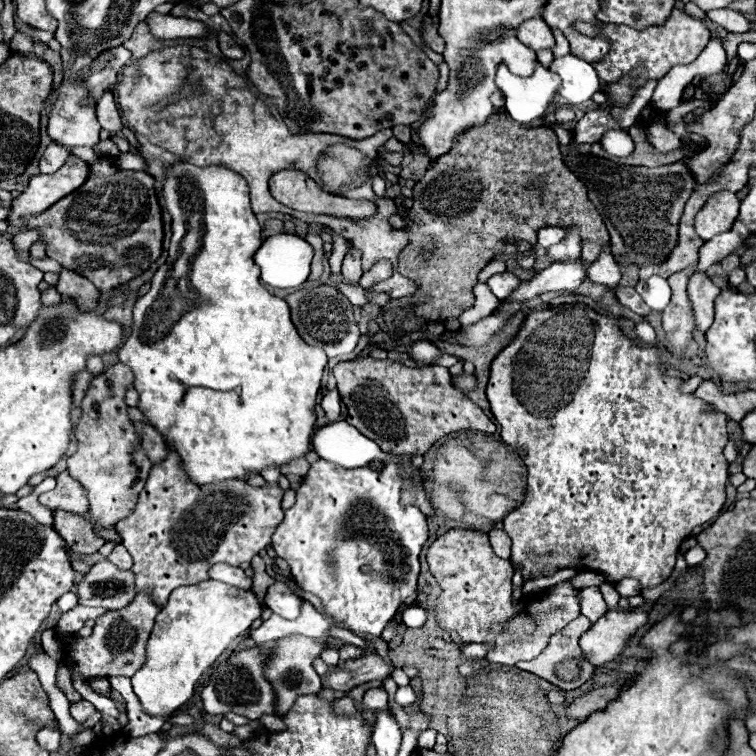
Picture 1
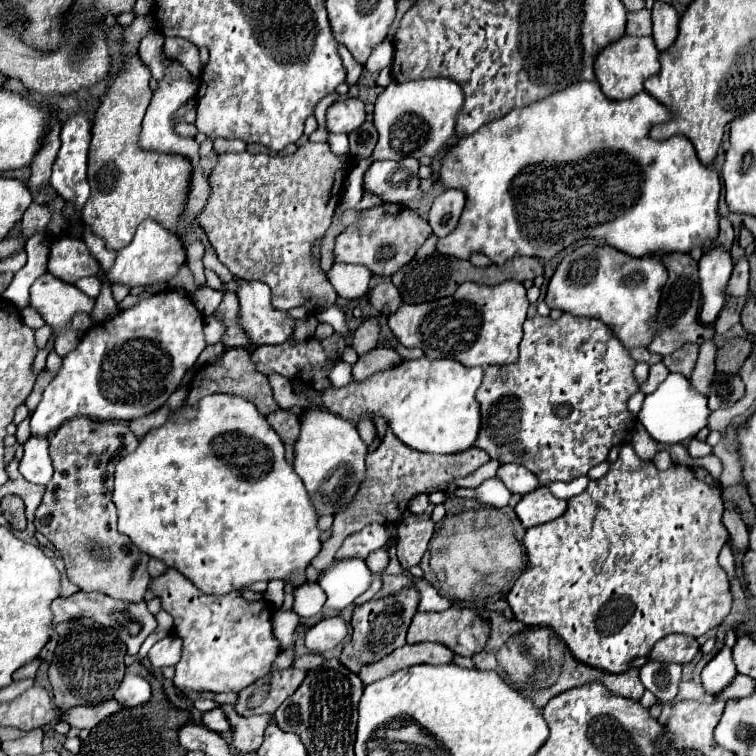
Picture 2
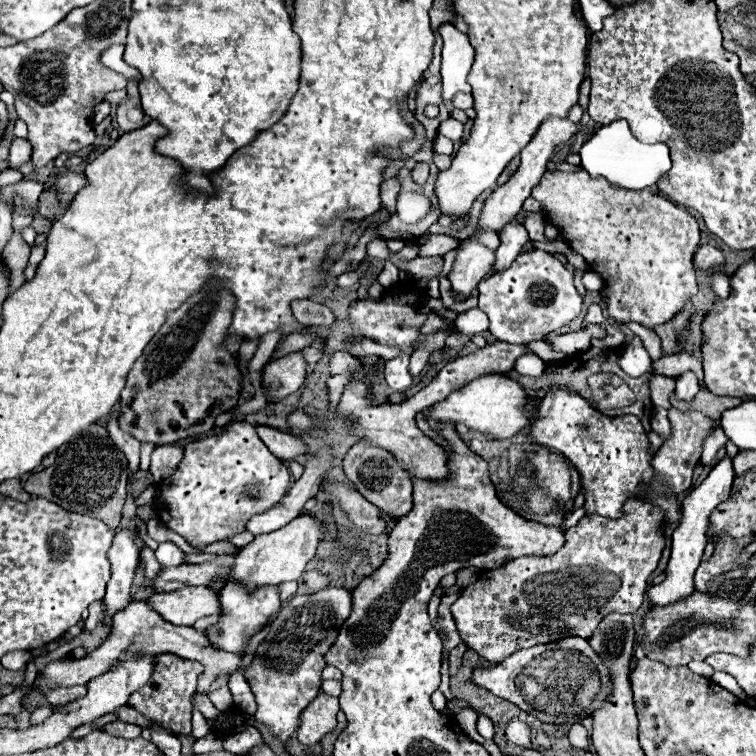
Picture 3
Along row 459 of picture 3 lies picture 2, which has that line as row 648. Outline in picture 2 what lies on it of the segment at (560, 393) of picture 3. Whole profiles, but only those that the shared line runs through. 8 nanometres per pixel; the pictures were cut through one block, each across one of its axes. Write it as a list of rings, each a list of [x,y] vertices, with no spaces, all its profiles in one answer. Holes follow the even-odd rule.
[[[626,442],[620,450],[618,460],[610,466],[606,476],[602,476],[598,480],[590,480],[588,488],[582,494],[570,498],[568,508],[560,518],[540,524],[540,526],[532,526],[526,530],[526,534],[522,538],[522,546],[526,548],[528,562],[526,562],[524,572],[518,576],[518,580],[514,582],[512,590],[506,596],[506,600],[514,612],[514,618],[526,626],[540,626],[540,628],[546,626],[546,628],[554,630],[554,634],[568,646],[568,650],[572,652],[572,656],[578,662],[594,666],[604,672],[612,672],[612,674],[622,674],[622,672],[630,670],[632,660],[638,656],[646,656],[652,650],[652,646],[666,634],[682,632],[682,634],[698,638],[698,636],[706,634],[708,630],[716,628],[730,614],[730,608],[732,608],[732,594],[730,594],[728,578],[718,564],[718,554],[728,538],[728,532],[722,524],[722,514],[724,514],[724,504],[722,504],[720,492],[716,488],[710,488],[702,480],[698,480],[690,466],[672,464],[668,470],[658,470],[654,466],[654,462],[640,460],[636,456],[636,452],[632,450],[632,444]]]

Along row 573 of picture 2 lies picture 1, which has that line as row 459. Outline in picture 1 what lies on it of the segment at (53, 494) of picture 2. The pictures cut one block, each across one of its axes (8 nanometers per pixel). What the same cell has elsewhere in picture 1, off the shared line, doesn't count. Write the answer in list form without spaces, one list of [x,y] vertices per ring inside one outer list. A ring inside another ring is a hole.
[[[118,362],[100,376],[92,378],[80,406],[82,414],[74,428],[78,450],[74,456],[68,458],[68,472],[86,490],[86,498],[90,504],[84,518],[92,526],[112,528],[118,520],[130,516],[152,468],[150,460],[142,450],[132,420],[126,414],[128,406],[124,402],[124,394],[126,388],[132,386],[132,380],[132,370]]]

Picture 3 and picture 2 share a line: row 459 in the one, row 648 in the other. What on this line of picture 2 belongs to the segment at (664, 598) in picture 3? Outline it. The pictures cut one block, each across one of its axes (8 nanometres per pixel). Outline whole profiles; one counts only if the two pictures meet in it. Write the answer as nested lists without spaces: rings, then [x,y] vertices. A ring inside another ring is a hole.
[[[724,646],[702,670],[702,686],[710,696],[718,696],[736,676],[732,650]]]

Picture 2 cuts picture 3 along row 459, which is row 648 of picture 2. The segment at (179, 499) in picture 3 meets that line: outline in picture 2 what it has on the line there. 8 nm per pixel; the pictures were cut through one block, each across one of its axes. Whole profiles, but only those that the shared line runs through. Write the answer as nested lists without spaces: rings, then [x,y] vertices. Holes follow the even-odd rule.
[[[168,568],[164,576],[152,580],[152,590],[160,596],[162,608],[172,614],[174,632],[182,638],[182,658],[176,664],[174,676],[174,686],[180,692],[240,692],[270,672],[270,666],[278,656],[278,640],[272,634],[270,608],[264,612],[266,602],[246,602],[240,592],[224,596],[204,594],[174,568]]]

